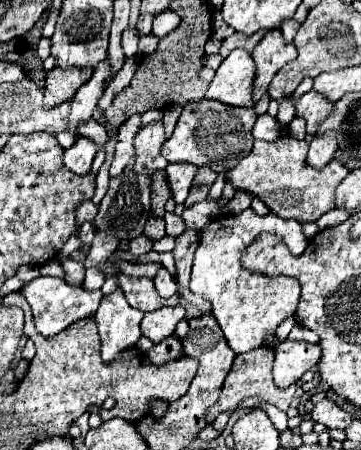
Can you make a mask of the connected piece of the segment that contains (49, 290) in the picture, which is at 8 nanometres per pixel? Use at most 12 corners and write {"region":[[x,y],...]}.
{"region":[[55,277],[25,283],[36,329],[53,337],[95,315],[101,289]]}

